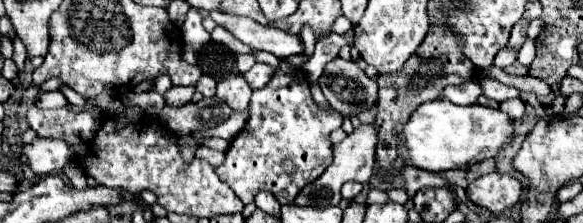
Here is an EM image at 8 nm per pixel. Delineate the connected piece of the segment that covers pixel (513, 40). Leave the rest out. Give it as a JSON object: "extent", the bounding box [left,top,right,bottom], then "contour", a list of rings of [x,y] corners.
{"extent":[507,20,529,50],"contour":[[[521,20],[521,22],[517,22],[517,24],[513,26],[511,36],[509,36],[509,42],[507,42],[507,48],[511,48],[511,50],[519,50],[519,48],[523,46],[527,26],[529,26],[529,22],[523,22],[523,20]]]}

